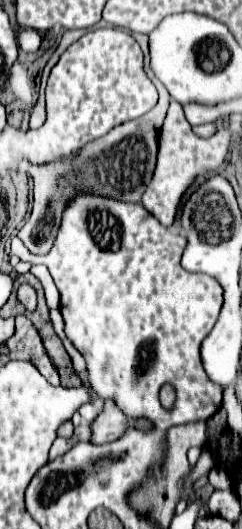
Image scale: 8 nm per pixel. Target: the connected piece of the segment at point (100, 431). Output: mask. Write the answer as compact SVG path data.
M106 401L104 411L96 417L92 425L92 443L102 445L102 443L116 441L128 429L148 431L152 429L152 423L148 419L128 419L128 415L124 415L114 401Z

